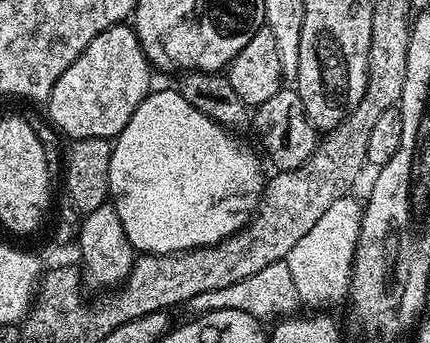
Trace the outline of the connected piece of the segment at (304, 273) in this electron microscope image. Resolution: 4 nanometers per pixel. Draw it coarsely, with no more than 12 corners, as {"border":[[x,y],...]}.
{"border":[[334,200],[284,258],[312,309],[349,294],[363,210]]}

